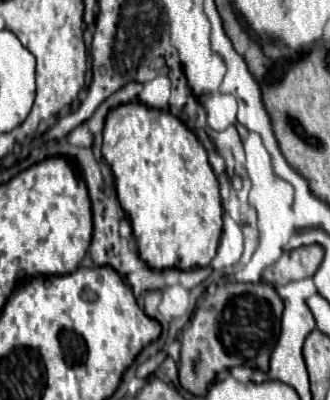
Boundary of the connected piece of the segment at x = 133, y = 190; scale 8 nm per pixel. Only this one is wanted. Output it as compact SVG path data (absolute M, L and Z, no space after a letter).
M125 103L107 115L103 157L115 171L119 203L131 221L141 259L151 267L209 265L223 231L223 207L219 181L199 137L167 109Z

